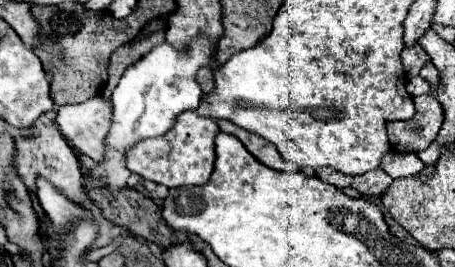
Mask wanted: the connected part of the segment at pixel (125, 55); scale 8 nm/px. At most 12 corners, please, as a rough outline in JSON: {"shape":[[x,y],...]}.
{"shape":[[164,32],[120,46],[108,66],[108,84],[102,92],[110,100],[126,66],[142,60],[164,42]]}

